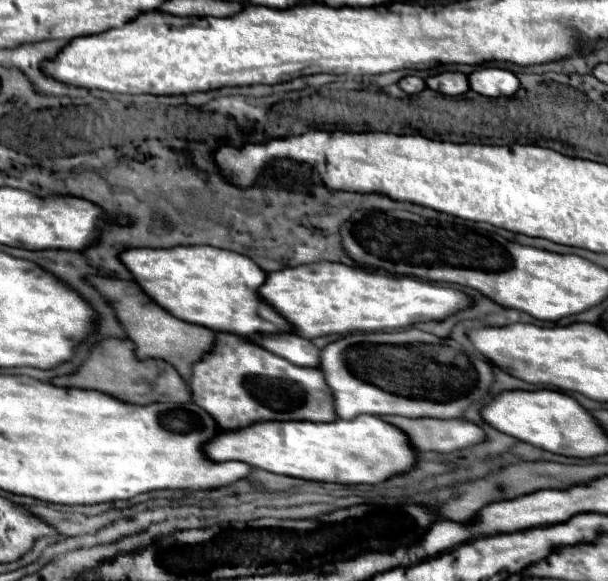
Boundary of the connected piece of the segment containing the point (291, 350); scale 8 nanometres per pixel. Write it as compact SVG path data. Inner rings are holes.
M263 335L263 337L251 337L253 341L259 341L265 349L271 349L271 353L279 353L279 357L287 357L293 365L299 367L309 367L309 369L319 369L321 359L319 359L319 349L307 341L305 337L297 335Z

